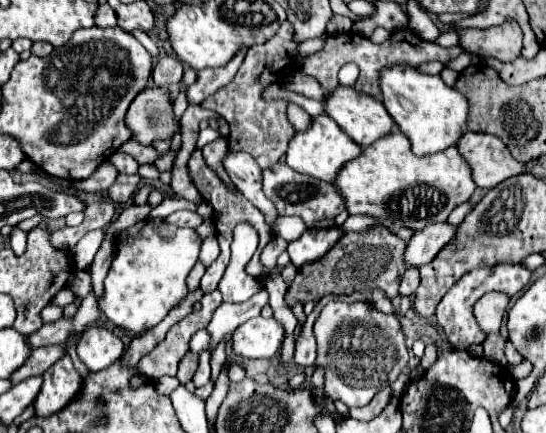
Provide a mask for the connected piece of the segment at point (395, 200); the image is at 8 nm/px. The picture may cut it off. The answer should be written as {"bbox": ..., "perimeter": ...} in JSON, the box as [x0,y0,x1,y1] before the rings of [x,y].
{"bbox":[333,129,475,231],"perimeter":[[[397,129],[373,145],[363,147],[361,155],[353,161],[347,161],[333,179],[333,187],[345,199],[349,215],[369,213],[371,217],[381,217],[381,221],[393,221],[413,231],[445,221],[449,213],[475,191],[471,169],[457,153],[457,147],[431,153],[429,157],[417,157],[409,147],[409,139]]]}

